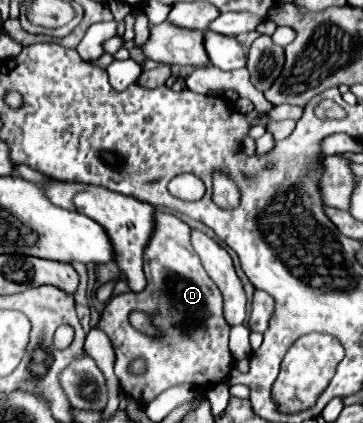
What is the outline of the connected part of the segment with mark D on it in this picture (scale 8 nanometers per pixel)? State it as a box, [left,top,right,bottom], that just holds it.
[99,211,235,407]

